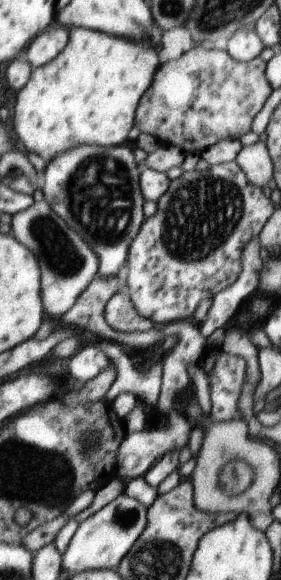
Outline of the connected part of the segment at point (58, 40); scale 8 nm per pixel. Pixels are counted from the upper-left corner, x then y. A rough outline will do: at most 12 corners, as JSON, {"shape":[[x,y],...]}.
{"shape":[[52,25],[24,53],[40,68],[69,45],[70,30]]}

